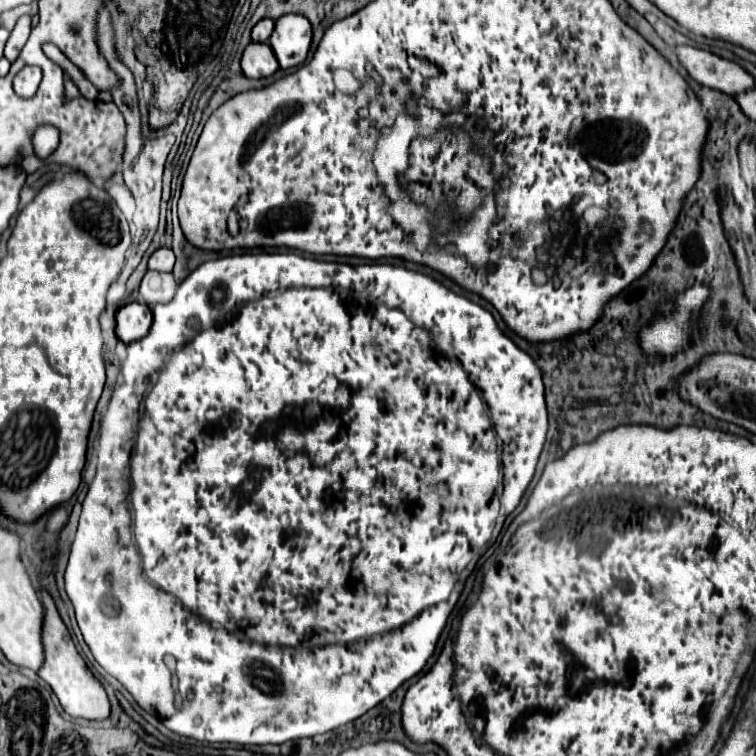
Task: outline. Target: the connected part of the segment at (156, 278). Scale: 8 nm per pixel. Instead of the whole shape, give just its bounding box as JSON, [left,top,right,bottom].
[139,272,177,308]

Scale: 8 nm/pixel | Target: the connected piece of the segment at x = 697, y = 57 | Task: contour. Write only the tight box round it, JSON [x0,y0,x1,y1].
[677,46,755,96]

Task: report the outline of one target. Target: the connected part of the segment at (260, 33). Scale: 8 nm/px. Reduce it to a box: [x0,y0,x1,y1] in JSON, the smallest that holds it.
[251,18,275,42]

